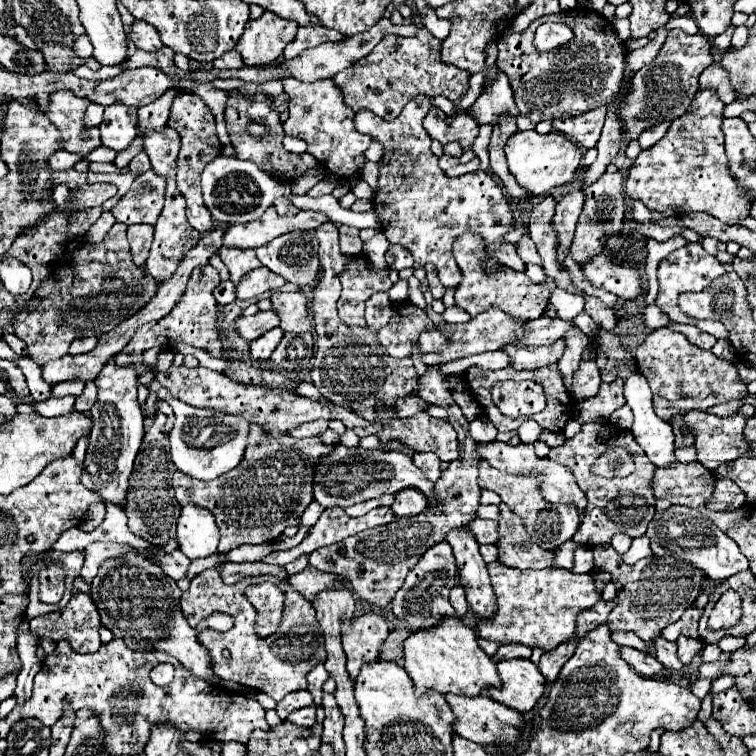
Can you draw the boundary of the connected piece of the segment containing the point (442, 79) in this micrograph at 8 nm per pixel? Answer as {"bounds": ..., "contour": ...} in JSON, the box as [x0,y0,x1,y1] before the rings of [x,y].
{"bounds":[333,25,469,121],"contour":[[[419,25],[417,35],[413,37],[385,35],[385,39],[381,39],[381,43],[377,43],[377,47],[367,57],[353,63],[353,67],[337,73],[333,81],[341,89],[343,101],[355,113],[369,109],[371,113],[375,113],[385,121],[393,121],[395,117],[399,117],[401,109],[417,95],[427,97],[443,95],[449,101],[459,103],[459,99],[469,89],[469,75],[467,71],[445,65],[441,61],[439,47],[441,41],[433,37],[431,31],[423,25]]]}

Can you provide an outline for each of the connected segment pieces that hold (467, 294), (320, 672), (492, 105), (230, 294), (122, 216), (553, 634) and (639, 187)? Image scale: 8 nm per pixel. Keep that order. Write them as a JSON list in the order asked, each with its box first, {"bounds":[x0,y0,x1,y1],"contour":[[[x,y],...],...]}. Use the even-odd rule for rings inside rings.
[{"bounds":[453,231,557,321],"contour":[[[467,231],[467,233],[459,235],[453,243],[453,255],[463,273],[463,279],[455,289],[455,305],[465,309],[471,317],[479,315],[481,311],[487,311],[489,307],[499,307],[513,319],[523,319],[523,321],[539,319],[549,305],[549,297],[551,297],[553,289],[557,287],[553,283],[553,279],[549,279],[549,277],[543,283],[533,283],[525,273],[513,271],[509,267],[499,267],[499,271],[493,277],[489,277],[485,273],[485,243],[479,233]]]},{"bounds":[307,663,329,705],"contour":[[[319,663],[317,667],[313,667],[313,671],[307,675],[307,681],[309,681],[309,687],[307,691],[313,695],[313,701],[315,705],[321,705],[321,697],[323,697],[323,683],[329,679],[329,673],[325,671],[325,667]]]},{"bounds":[471,71,533,211],"contour":[[[499,71],[499,77],[479,95],[479,99],[475,101],[475,105],[471,107],[471,113],[475,115],[475,119],[481,123],[481,125],[493,125],[493,133],[491,133],[491,141],[489,141],[489,159],[491,159],[491,171],[499,177],[501,181],[501,187],[507,189],[507,197],[511,197],[517,207],[523,211],[533,195],[529,195],[529,191],[525,191],[515,179],[513,175],[509,173],[507,169],[507,159],[505,159],[505,143],[509,141],[509,135],[515,135],[519,129],[517,129],[517,117],[519,117],[519,111],[515,107],[515,101],[513,101],[513,93],[511,93],[511,85],[509,85],[509,79],[505,73]]]},{"bounds":[213,281,235,307],"contour":[[[223,281],[215,291],[213,291],[213,297],[217,299],[217,303],[223,307],[231,301],[235,301],[235,285],[231,281]]]},{"bounds":[111,169,165,225],"contour":[[[149,169],[133,181],[127,195],[121,197],[121,201],[111,209],[111,213],[119,223],[125,225],[135,223],[155,225],[163,209],[163,199],[165,199],[165,179]]]},{"bounds":[477,561,601,649],"contour":[[[497,561],[487,565],[491,585],[497,595],[497,613],[489,621],[481,621],[477,631],[483,639],[507,643],[521,643],[527,647],[555,649],[575,633],[575,619],[583,609],[593,607],[601,595],[595,591],[589,573],[575,575],[567,569],[511,569]]]},{"bounds":[625,91,751,223],"contour":[[[697,91],[689,111],[671,123],[661,141],[641,151],[633,161],[625,181],[625,193],[631,199],[643,201],[647,209],[659,211],[665,217],[705,211],[723,223],[737,223],[745,219],[749,215],[751,199],[729,171],[721,135],[723,107],[725,103],[719,99],[717,91]]]}]

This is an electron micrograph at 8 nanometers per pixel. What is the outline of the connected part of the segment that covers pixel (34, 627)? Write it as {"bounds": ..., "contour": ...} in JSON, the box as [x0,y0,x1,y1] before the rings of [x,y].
{"bounds":[31,593,101,653],"contour":[[[87,593],[73,595],[67,607],[59,613],[39,615],[31,621],[31,631],[35,635],[51,637],[53,641],[67,637],[77,653],[95,653],[101,647],[99,627],[101,621],[97,607]]]}

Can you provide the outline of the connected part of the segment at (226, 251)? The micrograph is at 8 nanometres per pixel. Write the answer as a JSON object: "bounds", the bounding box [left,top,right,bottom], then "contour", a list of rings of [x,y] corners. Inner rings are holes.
{"bounds":[219,247,261,283],"contour":[[[221,247],[219,257],[227,265],[233,283],[239,283],[245,273],[249,273],[249,271],[253,271],[253,269],[257,269],[261,265],[261,261],[257,259],[253,249],[237,251],[235,247]]]}

